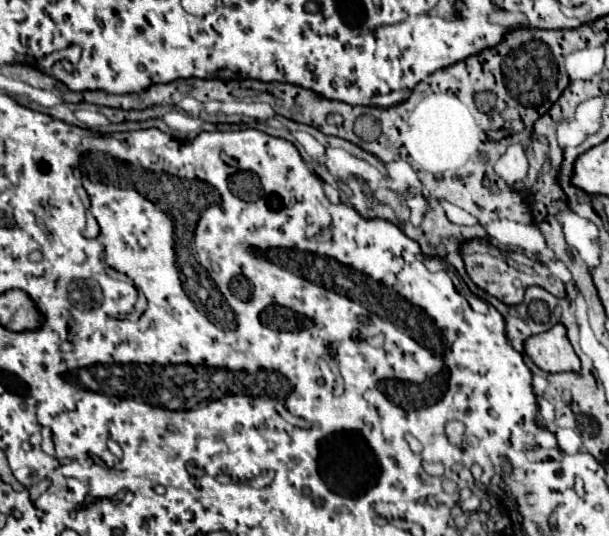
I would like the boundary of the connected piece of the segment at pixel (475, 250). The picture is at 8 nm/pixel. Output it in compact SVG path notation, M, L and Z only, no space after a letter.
M472 239L468 243L462 245L460 249L462 253L462 259L464 259L464 265L466 265L466 273L468 277L482 289L486 291L488 295L496 297L498 301L506 303L506 305L518 305L522 303L522 297L524 297L524 291L526 287L530 285L538 285L538 287L544 287L546 291L550 291L552 295L556 297L566 297L566 291L564 291L564 283L554 277L544 265L532 261L528 255L524 253L516 253L516 251L494 251L494 247L488 245L488 241L484 239Z

